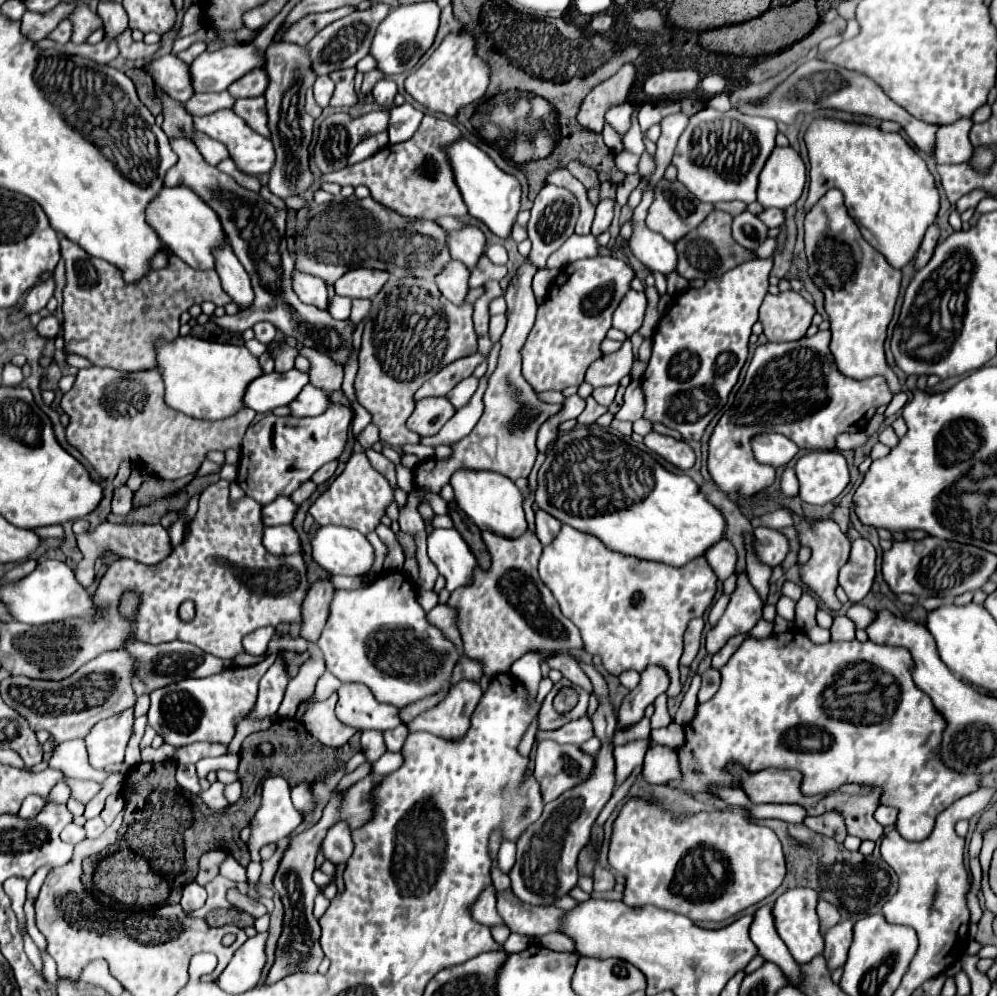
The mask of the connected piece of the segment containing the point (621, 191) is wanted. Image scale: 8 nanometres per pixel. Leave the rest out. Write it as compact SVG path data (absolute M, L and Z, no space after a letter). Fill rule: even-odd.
M630 174L630 176L626 176L626 180L618 186L616 202L618 202L620 206L624 206L624 204L626 204L626 200L628 200L628 196L630 196L630 192L638 186L638 182L640 182L640 176L638 176L638 174Z

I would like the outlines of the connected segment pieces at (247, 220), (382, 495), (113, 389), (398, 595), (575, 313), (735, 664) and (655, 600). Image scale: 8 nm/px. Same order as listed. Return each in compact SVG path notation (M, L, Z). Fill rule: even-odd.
M178 138L172 140L170 144L172 150L178 154L178 162L168 170L164 184L192 188L218 214L222 230L226 232L234 248L234 254L248 272L254 288L254 302L252 306L248 306L248 310L242 310L234 316L224 314L222 318L214 318L214 322L230 332L244 332L246 328L252 328L256 322L268 320L280 332L294 336L300 346L316 346L332 360L346 364L352 354L354 324L350 320L334 320L330 312L300 302L300 298L292 290L294 262L286 246L286 212L262 200L260 194L244 190L234 182L234 178L210 166L188 138Z
M354 452L350 456L350 460L346 462L346 468L342 470L342 474L338 474L334 478L334 482L328 486L328 490L322 492L314 500L314 504L310 506L308 512L320 526L326 526L326 524L348 526L366 536L380 524L380 520L386 514L386 508L392 504L392 500L394 500L394 490L390 488L388 480L378 470L372 468L366 454Z
M98 366L78 372L74 388L62 398L62 408L70 416L70 424L66 426L68 444L74 446L106 482L114 482L118 466L124 460L150 466L152 474L162 480L198 474L206 452L238 448L246 428L256 416L254 410L244 408L240 414L220 422L188 418L164 402L164 382L158 370L128 374Z
M382 572L382 576L376 576L376 580L364 588L336 590L328 622L316 644L324 654L326 670L330 670L338 680L360 682L376 694L376 700L398 708L446 688L452 668L460 658L458 648L448 642L438 628L428 624L426 612L416 600L416 586L404 578L404 572Z
M594 256L568 264L554 280L548 298L538 306L536 324L522 350L522 374L536 390L558 390L578 386L588 366L602 356L600 342L610 330L610 318L630 290L634 270L620 258Z
M788 630L784 634L772 634L766 640L754 640L748 638L734 654L732 658L722 666L722 684L718 688L718 692L704 704L696 706L696 714L694 718L686 724L684 728L684 746L678 750L678 762L680 762L680 778L670 780L668 786L682 790L682 792L690 792L690 794L710 794L710 790L716 788L738 788L736 776L732 772L728 772L728 764L738 764L748 772L760 772L760 770L768 770L768 768L790 768L790 770L800 770L804 774L802 780L802 792L804 794L820 794L820 792L832 792L838 790L842 784L846 782L856 782L856 784L872 784L878 786L882 790L882 804L890 804L896 806L900 810L898 814L898 822L896 828L898 832L908 838L908 840L924 840L926 834L932 832L934 828L934 820L936 816L946 810L952 802L956 802L958 798L978 790L978 778L974 774L958 774L954 770L948 770L938 756L938 748L940 748L940 738L942 738L942 730L944 730L944 718L936 712L934 704L930 702L930 698L918 690L914 686L912 674L908 670L912 658L908 656L908 650L896 648L896 646L882 646L882 644L874 644L872 640L866 642L858 642L858 640L850 640L850 642L826 642L826 644L812 644L804 632L800 630ZM798 728L820 728L830 736L830 746L826 750L804 750L804 748L794 748L788 744L788 734L792 734Z
M562 526L554 542L544 546L538 570L542 582L558 600L562 614L578 626L584 650L588 654L598 654L608 674L618 676L624 670L642 672L646 666L656 664L662 666L670 678L666 696L678 696L682 692L678 672L678 660L682 656L682 634L692 618L702 616L706 612L716 594L716 574L702 556L694 558L694 562L688 562L688 566L684 568L672 568L666 564L622 556L618 552L608 550L592 534L578 532L572 526Z

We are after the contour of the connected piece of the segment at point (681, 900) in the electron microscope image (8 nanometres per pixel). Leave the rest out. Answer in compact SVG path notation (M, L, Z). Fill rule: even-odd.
M628 800L614 822L608 860L610 866L626 878L624 902L628 906L656 906L692 918L692 922L722 922L736 916L748 906L770 896L786 876L784 852L778 836L760 824L748 822L748 812L740 806L730 806L716 812L700 812L676 816L660 810L644 800Z

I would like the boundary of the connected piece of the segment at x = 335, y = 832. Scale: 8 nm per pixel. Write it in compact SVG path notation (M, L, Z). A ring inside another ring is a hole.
M344 820L334 822L328 828L328 834L320 844L320 852L332 864L344 864L352 856L352 848L354 848L352 830L350 830L348 822L344 822Z

